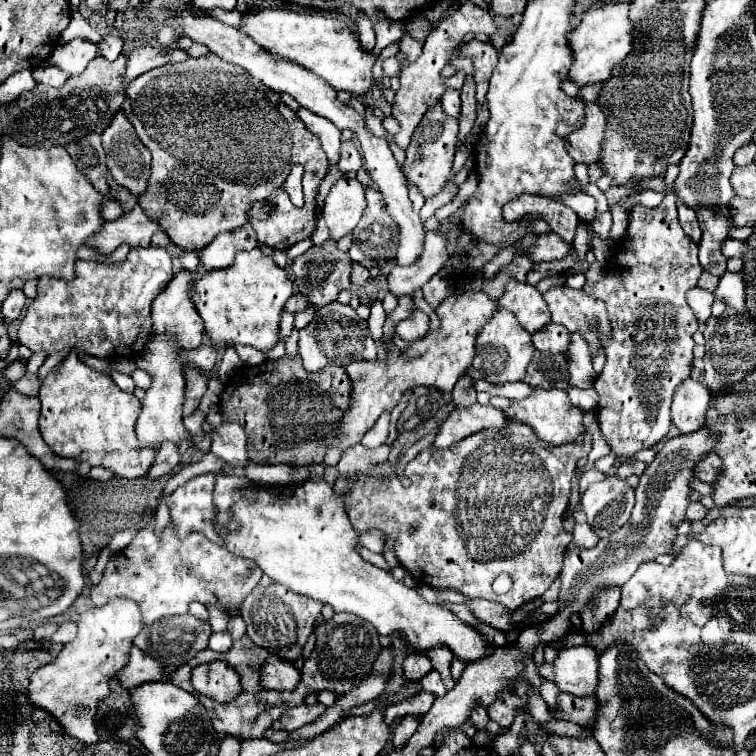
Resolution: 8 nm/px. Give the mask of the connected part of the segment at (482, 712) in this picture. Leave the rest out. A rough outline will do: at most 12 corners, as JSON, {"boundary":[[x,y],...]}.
{"boundary":[[476,705],[470,719],[476,729],[484,729],[490,717],[484,705]]}

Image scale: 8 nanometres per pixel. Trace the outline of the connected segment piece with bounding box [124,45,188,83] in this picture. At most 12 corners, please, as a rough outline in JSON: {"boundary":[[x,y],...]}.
{"boundary":[[142,45],[128,55],[124,83],[166,65],[186,61],[178,47]]}

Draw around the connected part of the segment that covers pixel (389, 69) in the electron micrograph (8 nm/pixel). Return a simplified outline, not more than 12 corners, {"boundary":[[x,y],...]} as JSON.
{"boundary":[[396,57],[384,61],[384,75],[396,77],[402,63]]}

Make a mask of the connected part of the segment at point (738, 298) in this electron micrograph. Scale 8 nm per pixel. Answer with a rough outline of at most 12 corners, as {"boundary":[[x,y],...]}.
{"boundary":[[724,273],[716,299],[744,309],[746,283],[742,273]]}

